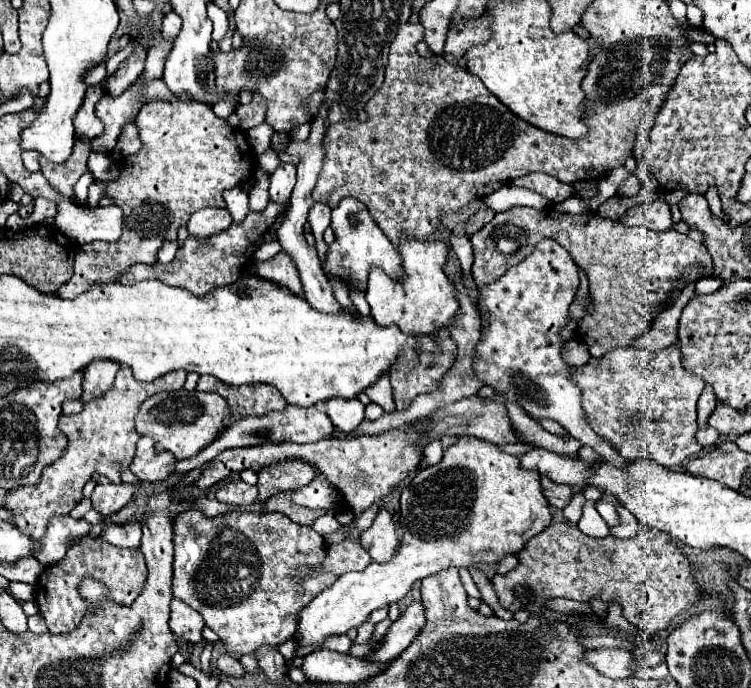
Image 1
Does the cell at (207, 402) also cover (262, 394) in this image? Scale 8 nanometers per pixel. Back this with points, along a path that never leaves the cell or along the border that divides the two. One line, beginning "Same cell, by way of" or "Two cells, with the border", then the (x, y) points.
Two cells, with the border (196, 390), (205, 393), (216, 393), (227, 402), (230, 416), (224, 420), (223, 426), (220, 426), (215, 439)

